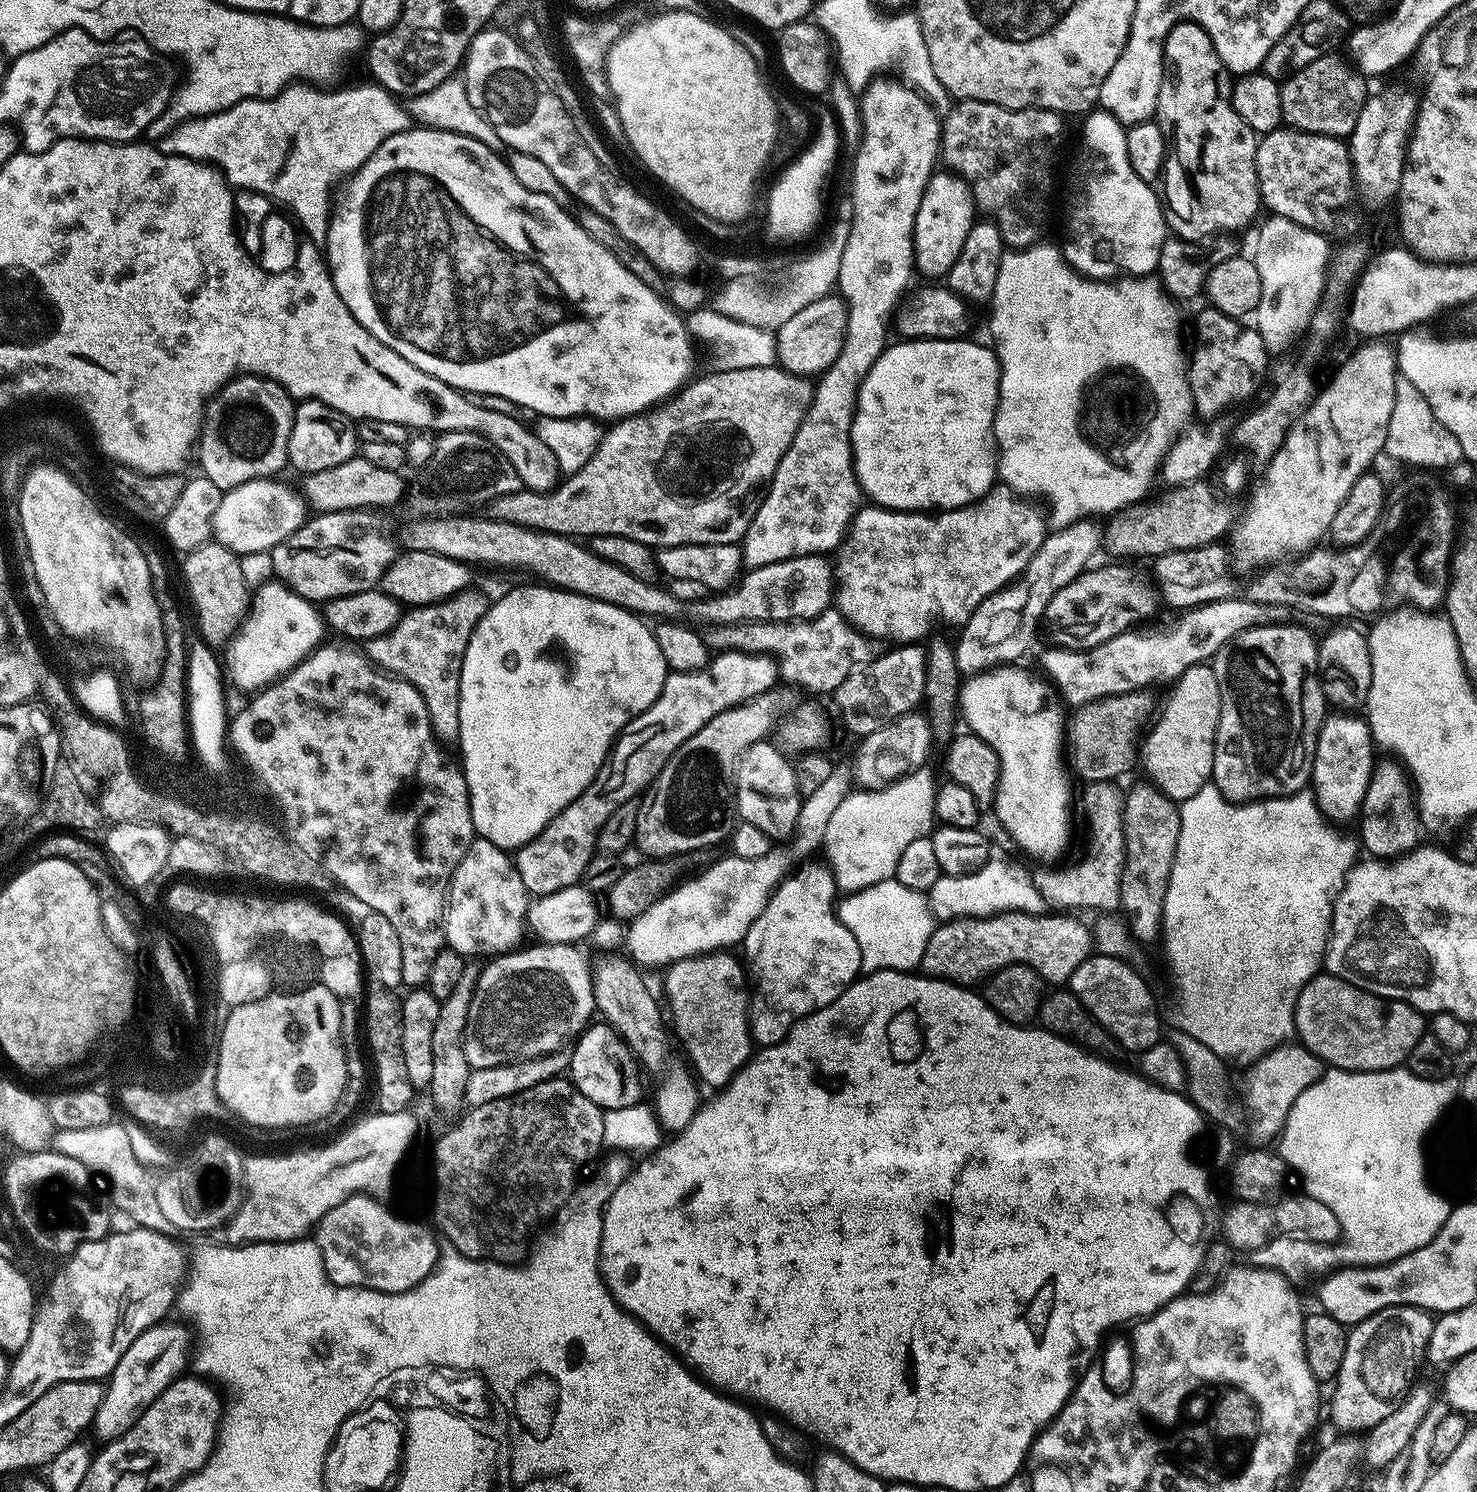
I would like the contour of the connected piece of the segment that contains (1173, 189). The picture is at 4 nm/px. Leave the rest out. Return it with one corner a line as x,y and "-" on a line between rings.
1189,20
1173,26
1164,39
1164,80
1154,119
1168,141
1162,200
1167,211
1180,219
1173,219
1170,228
1182,240
1200,242
1208,238
1204,236
1236,234
1232,232
1246,227
1262,212
1255,170
1258,134
1234,110
1232,81
1202,26

